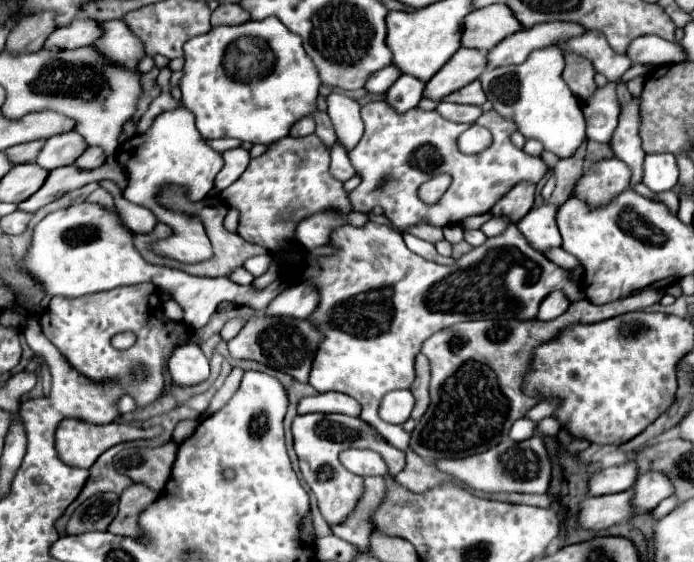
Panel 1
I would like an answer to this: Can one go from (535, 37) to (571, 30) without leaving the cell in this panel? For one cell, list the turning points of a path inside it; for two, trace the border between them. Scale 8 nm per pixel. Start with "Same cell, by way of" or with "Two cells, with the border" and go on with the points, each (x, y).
Same cell, by way of (553, 31)

